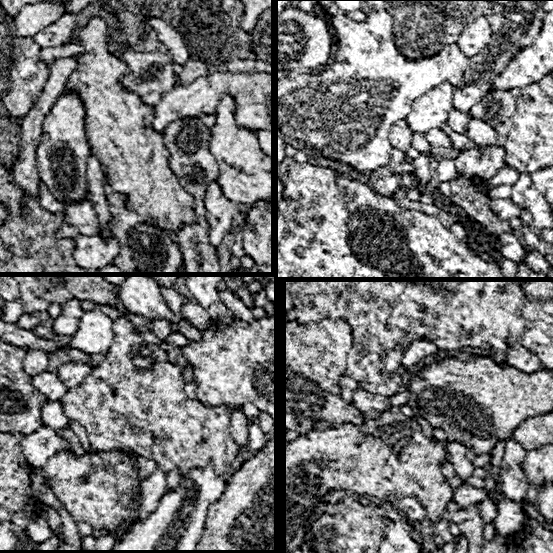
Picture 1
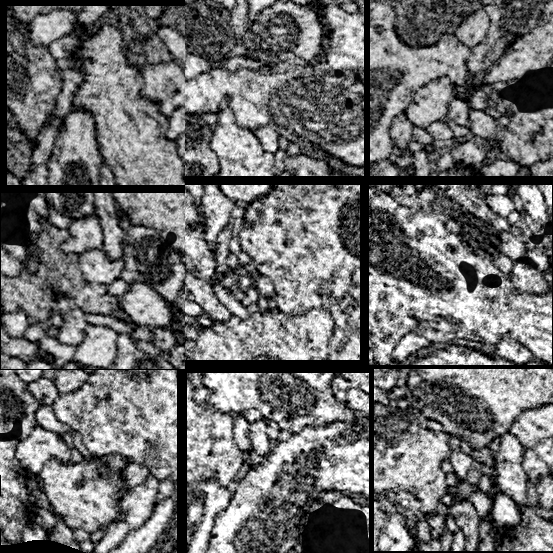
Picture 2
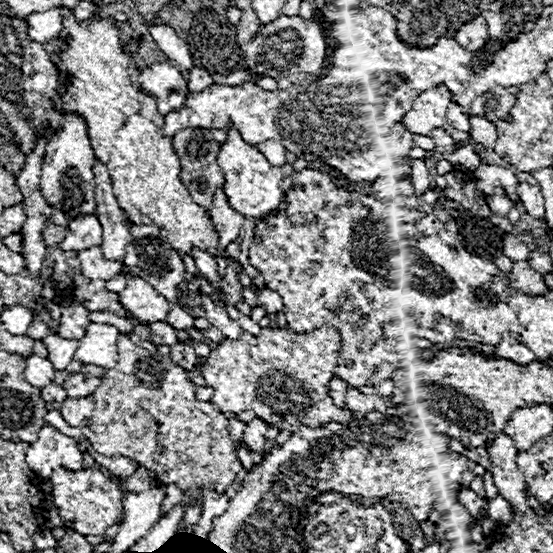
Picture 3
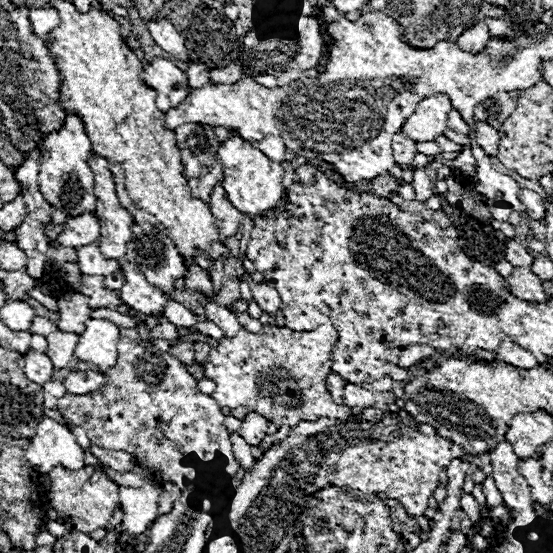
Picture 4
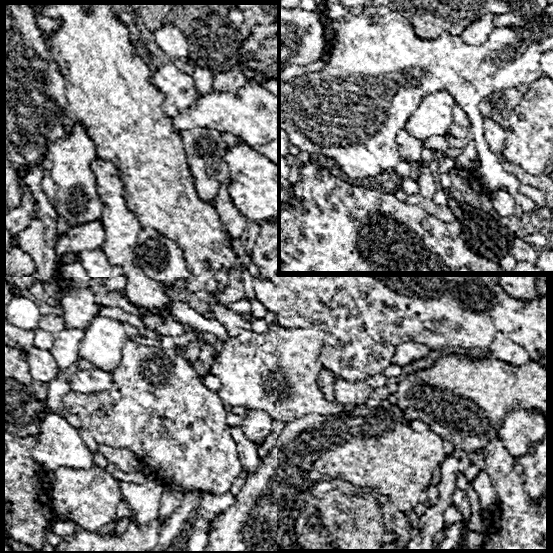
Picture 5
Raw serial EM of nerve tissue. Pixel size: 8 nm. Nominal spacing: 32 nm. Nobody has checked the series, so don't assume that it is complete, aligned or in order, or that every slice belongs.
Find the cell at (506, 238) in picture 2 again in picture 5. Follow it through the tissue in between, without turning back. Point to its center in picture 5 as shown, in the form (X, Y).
(521, 250)

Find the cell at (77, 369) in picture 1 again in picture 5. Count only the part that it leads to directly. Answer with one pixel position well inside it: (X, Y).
(97, 381)

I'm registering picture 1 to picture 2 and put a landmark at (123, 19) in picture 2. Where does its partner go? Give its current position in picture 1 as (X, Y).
(110, 8)

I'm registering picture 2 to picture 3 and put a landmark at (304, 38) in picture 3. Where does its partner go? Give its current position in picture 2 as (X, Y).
(298, 24)

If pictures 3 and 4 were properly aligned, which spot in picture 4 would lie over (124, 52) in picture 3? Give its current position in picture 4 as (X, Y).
(123, 47)

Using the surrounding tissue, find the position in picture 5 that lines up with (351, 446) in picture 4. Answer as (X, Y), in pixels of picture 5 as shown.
(344, 442)

